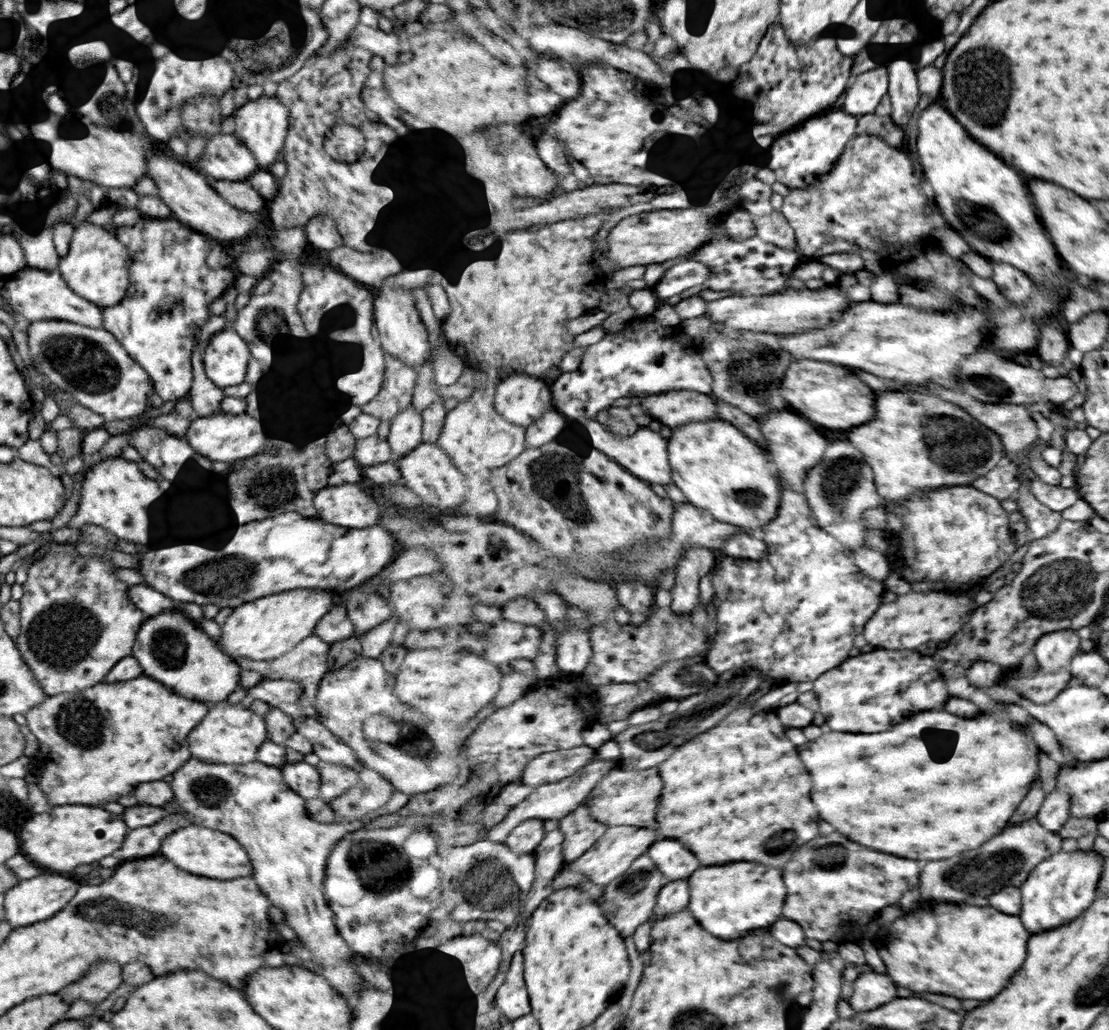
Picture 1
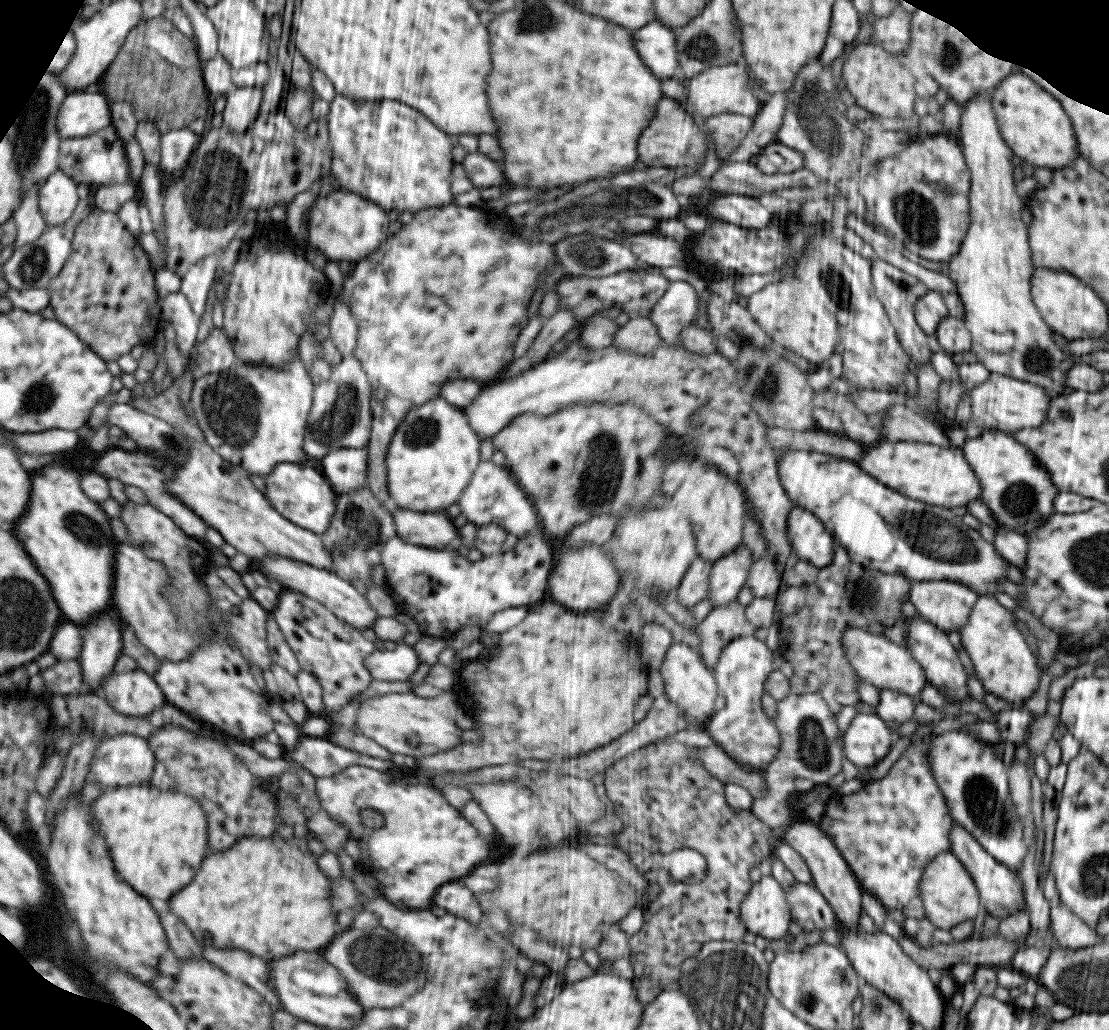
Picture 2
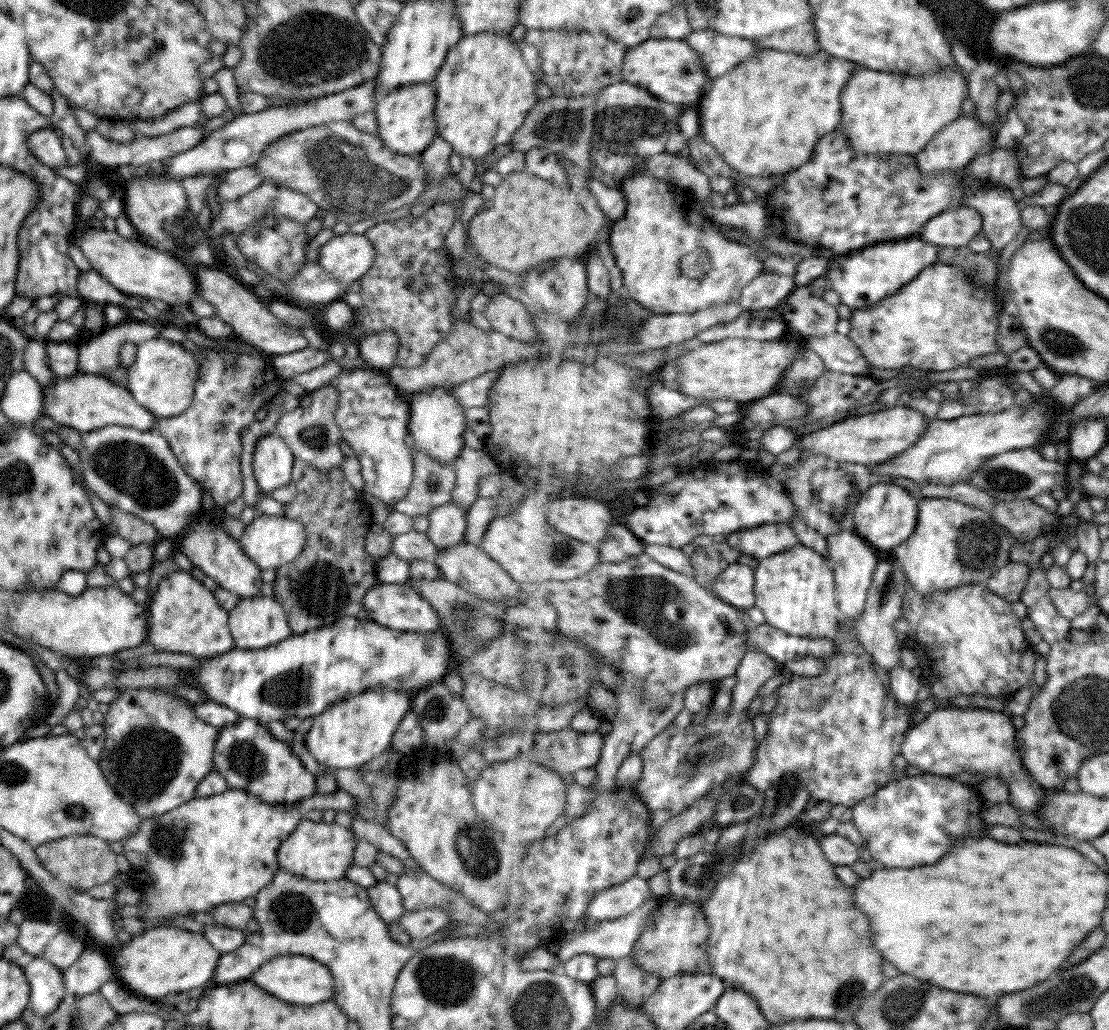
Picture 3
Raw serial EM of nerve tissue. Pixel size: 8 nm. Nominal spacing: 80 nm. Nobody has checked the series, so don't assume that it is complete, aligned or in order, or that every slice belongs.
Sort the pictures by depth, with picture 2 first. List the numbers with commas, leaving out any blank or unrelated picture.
2, 1, 3

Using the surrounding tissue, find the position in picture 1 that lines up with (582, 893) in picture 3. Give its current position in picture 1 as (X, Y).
(524, 762)

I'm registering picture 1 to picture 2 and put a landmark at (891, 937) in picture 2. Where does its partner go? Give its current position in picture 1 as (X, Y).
(126, 186)

